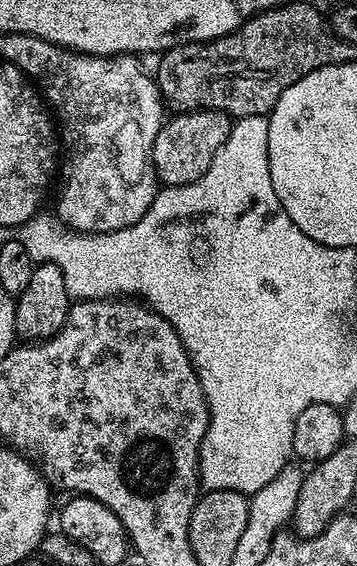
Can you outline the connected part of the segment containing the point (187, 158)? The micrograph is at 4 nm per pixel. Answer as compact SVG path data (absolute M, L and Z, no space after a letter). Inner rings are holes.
M190 110L187 114L176 113L168 117L162 128L157 132L157 140L153 140L153 152L151 159L155 165L155 177L163 186L180 186L181 184L193 184L213 164L213 156L225 144L225 140L231 131L232 119L219 110Z

